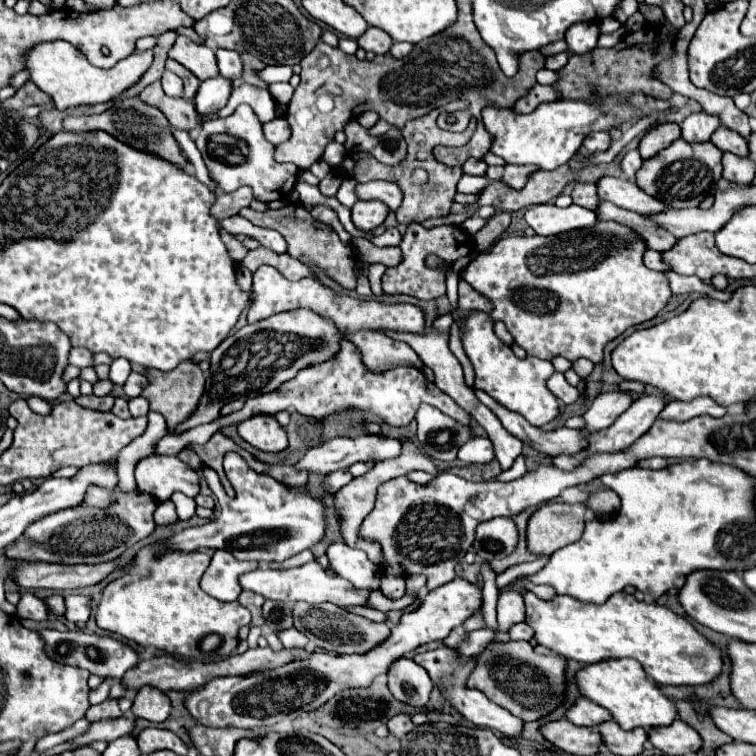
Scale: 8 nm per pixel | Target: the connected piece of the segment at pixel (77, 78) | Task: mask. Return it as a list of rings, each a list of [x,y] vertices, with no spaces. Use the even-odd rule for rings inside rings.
[[[53,40],[53,42],[43,42],[33,48],[29,48],[23,56],[23,70],[29,72],[29,82],[37,84],[43,92],[47,92],[55,106],[59,110],[65,110],[69,106],[79,106],[79,104],[99,104],[107,102],[111,98],[117,98],[123,90],[133,86],[143,72],[149,68],[153,60],[153,52],[133,52],[131,56],[119,60],[113,68],[95,68],[87,62],[79,50],[63,40]]]

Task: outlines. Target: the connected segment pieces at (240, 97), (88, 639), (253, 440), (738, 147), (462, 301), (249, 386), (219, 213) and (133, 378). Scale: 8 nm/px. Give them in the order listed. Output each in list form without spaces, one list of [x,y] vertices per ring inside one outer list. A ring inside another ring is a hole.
[[[241,84],[239,88],[235,88],[231,92],[229,102],[225,108],[219,110],[219,116],[221,118],[231,116],[239,104],[249,104],[261,122],[269,122],[277,116],[273,96],[265,88],[257,88],[257,86],[249,86],[249,84]]]
[[[41,630],[39,636],[41,636],[41,640],[45,644],[45,652],[51,660],[85,668],[91,674],[97,674],[103,678],[111,676],[111,678],[119,680],[129,668],[133,668],[137,664],[137,654],[123,642],[109,638],[109,636],[97,636],[97,634],[89,634],[89,632],[71,632],[71,630],[67,630],[67,632]]]
[[[269,414],[251,416],[249,420],[237,426],[237,432],[243,440],[265,452],[279,452],[287,448],[285,428],[275,420],[275,416]]]
[[[717,128],[715,136],[711,136],[711,142],[721,150],[721,152],[731,152],[735,156],[749,156],[749,150],[747,150],[747,140],[741,138],[737,132],[731,132],[729,128]]]
[[[459,280],[459,306],[461,312],[473,312],[473,310],[481,310],[481,312],[489,312],[491,304],[489,300],[481,298],[467,282]]]
[[[295,310],[269,316],[255,324],[247,324],[235,334],[227,336],[213,352],[211,352],[211,368],[207,374],[205,394],[199,402],[195,414],[181,424],[181,432],[213,422],[219,416],[223,404],[243,396],[257,396],[265,392],[273,392],[283,382],[291,380],[301,368],[309,364],[317,364],[327,360],[339,350],[339,332],[331,326],[329,320],[323,320],[311,310]]]
[[[243,186],[235,192],[221,192],[217,196],[217,202],[211,206],[211,214],[215,214],[217,220],[223,220],[227,216],[233,216],[239,212],[239,208],[249,206],[253,200],[253,190],[249,186]]]
[[[131,372],[131,376],[127,378],[127,382],[123,384],[123,390],[125,390],[125,394],[129,396],[129,398],[133,398],[133,396],[139,396],[141,394],[141,390],[147,386],[147,376],[145,374],[139,374],[139,372]]]

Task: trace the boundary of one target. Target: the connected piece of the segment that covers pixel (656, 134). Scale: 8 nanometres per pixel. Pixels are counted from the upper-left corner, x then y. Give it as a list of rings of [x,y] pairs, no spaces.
[[[665,122],[665,124],[657,124],[655,128],[651,128],[641,144],[639,144],[639,154],[643,160],[649,160],[653,158],[659,150],[667,148],[669,144],[673,144],[677,138],[681,138],[681,128],[679,124],[671,124],[671,122]]]

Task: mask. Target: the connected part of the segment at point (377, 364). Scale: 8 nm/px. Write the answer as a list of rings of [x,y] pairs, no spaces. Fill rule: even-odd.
[[[355,332],[351,334],[351,342],[355,342],[361,350],[363,364],[367,364],[373,372],[385,372],[397,366],[413,366],[419,370],[425,368],[409,344],[393,340],[383,332]]]

